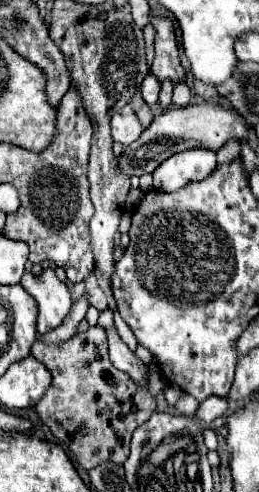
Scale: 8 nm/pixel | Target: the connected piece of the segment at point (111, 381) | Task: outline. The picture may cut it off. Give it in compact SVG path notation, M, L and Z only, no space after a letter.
M94 325L62 345L44 345L36 341L32 345L32 355L38 361L42 361L52 373L52 387L46 391L46 395L36 405L36 413L50 427L54 437L74 455L74 459L86 471L90 471L92 467L98 467L104 461L122 465L124 459L128 459L128 447L130 447L130 437L134 429L146 423L150 415L156 411L156 399L148 393L148 389L136 385L124 371L118 371L112 365L108 357L106 329L100 325Z

